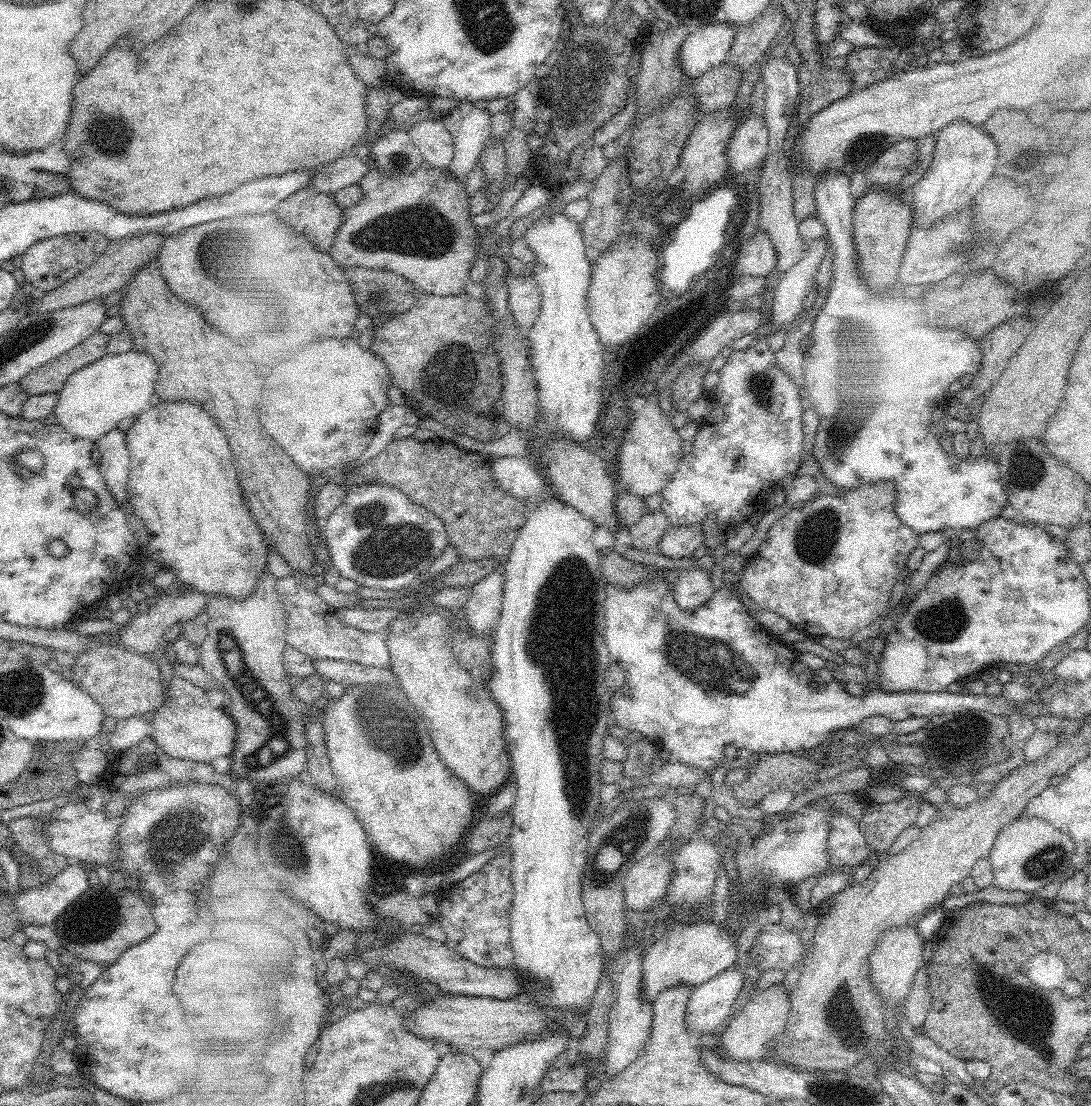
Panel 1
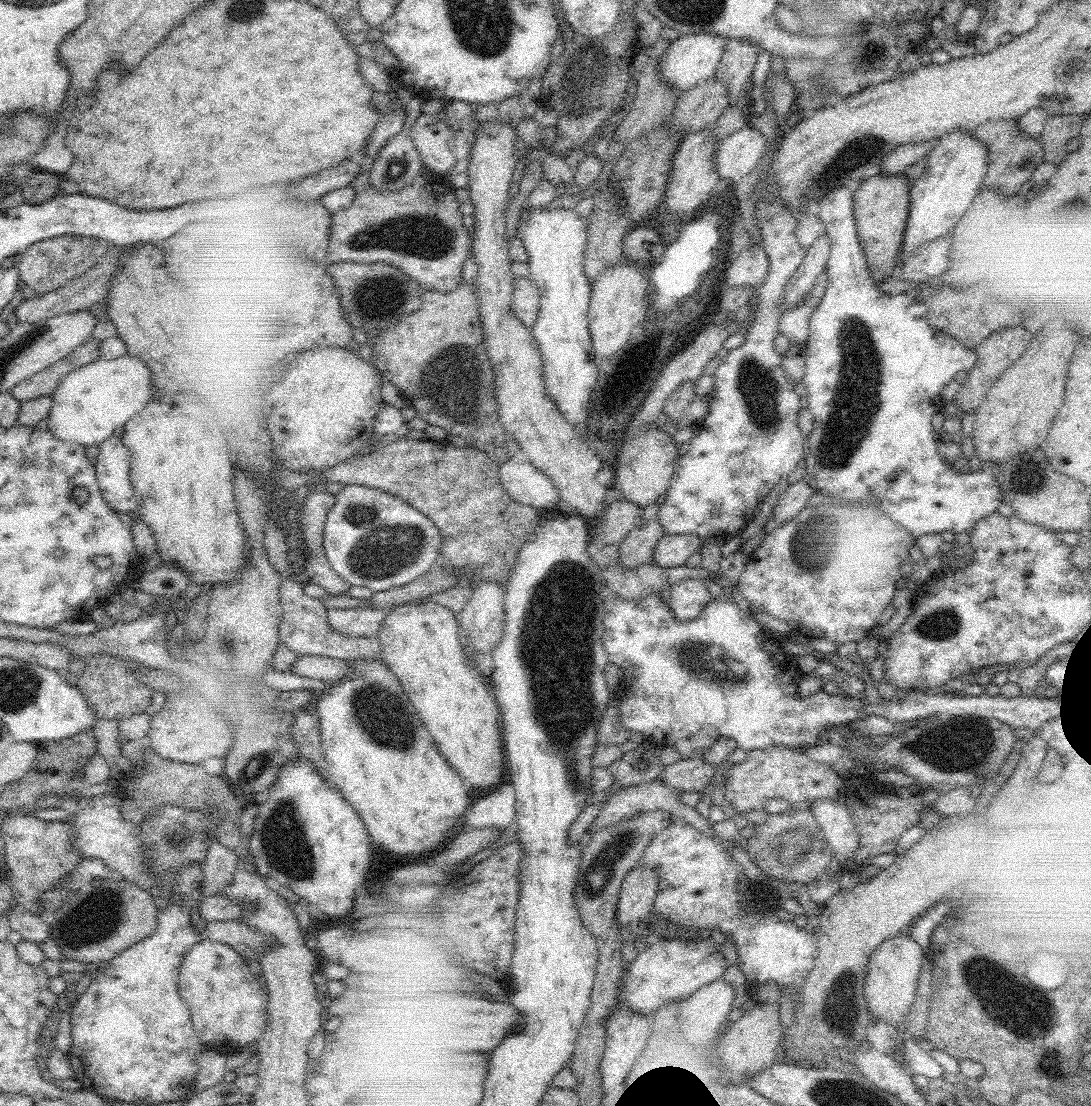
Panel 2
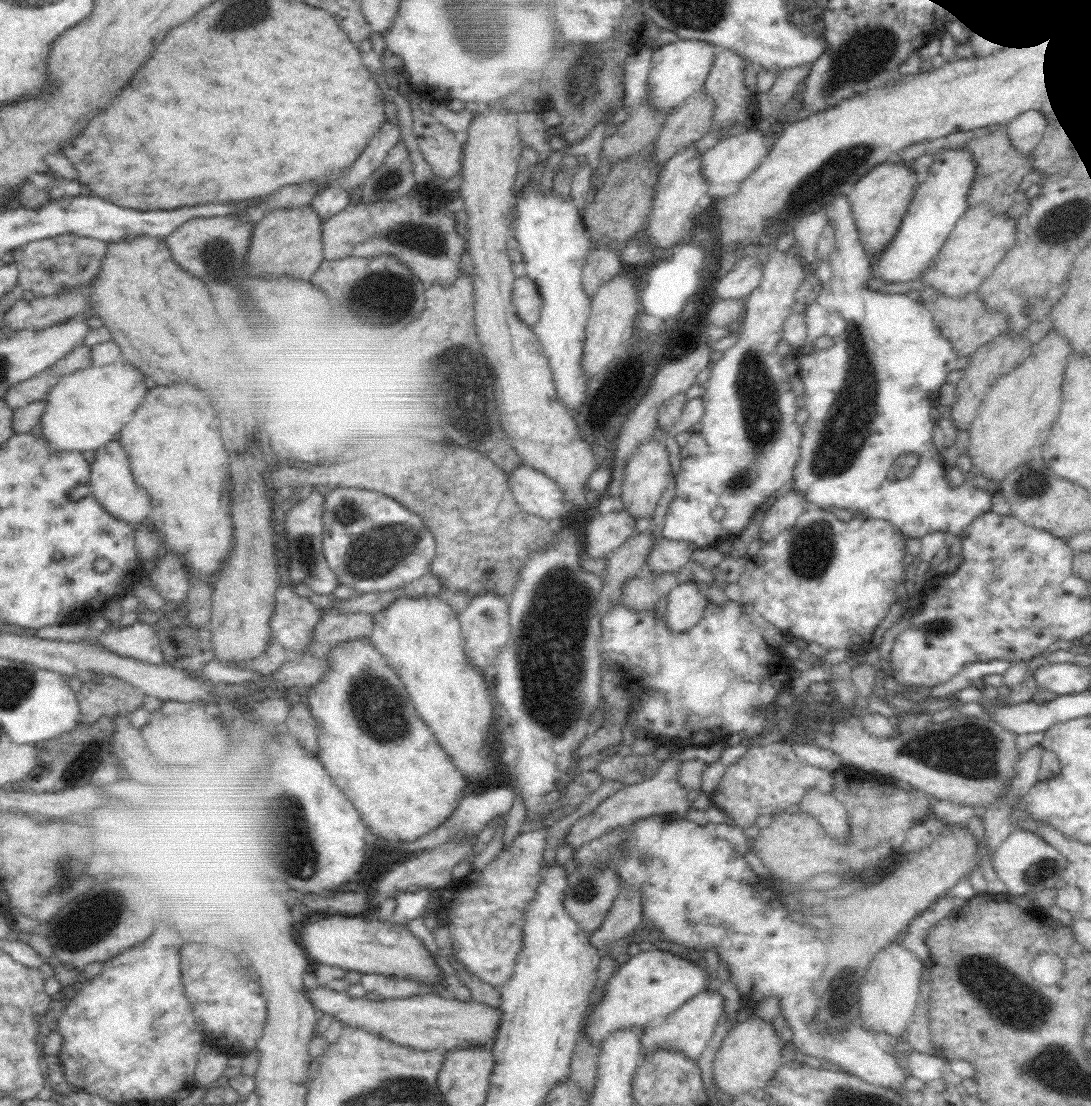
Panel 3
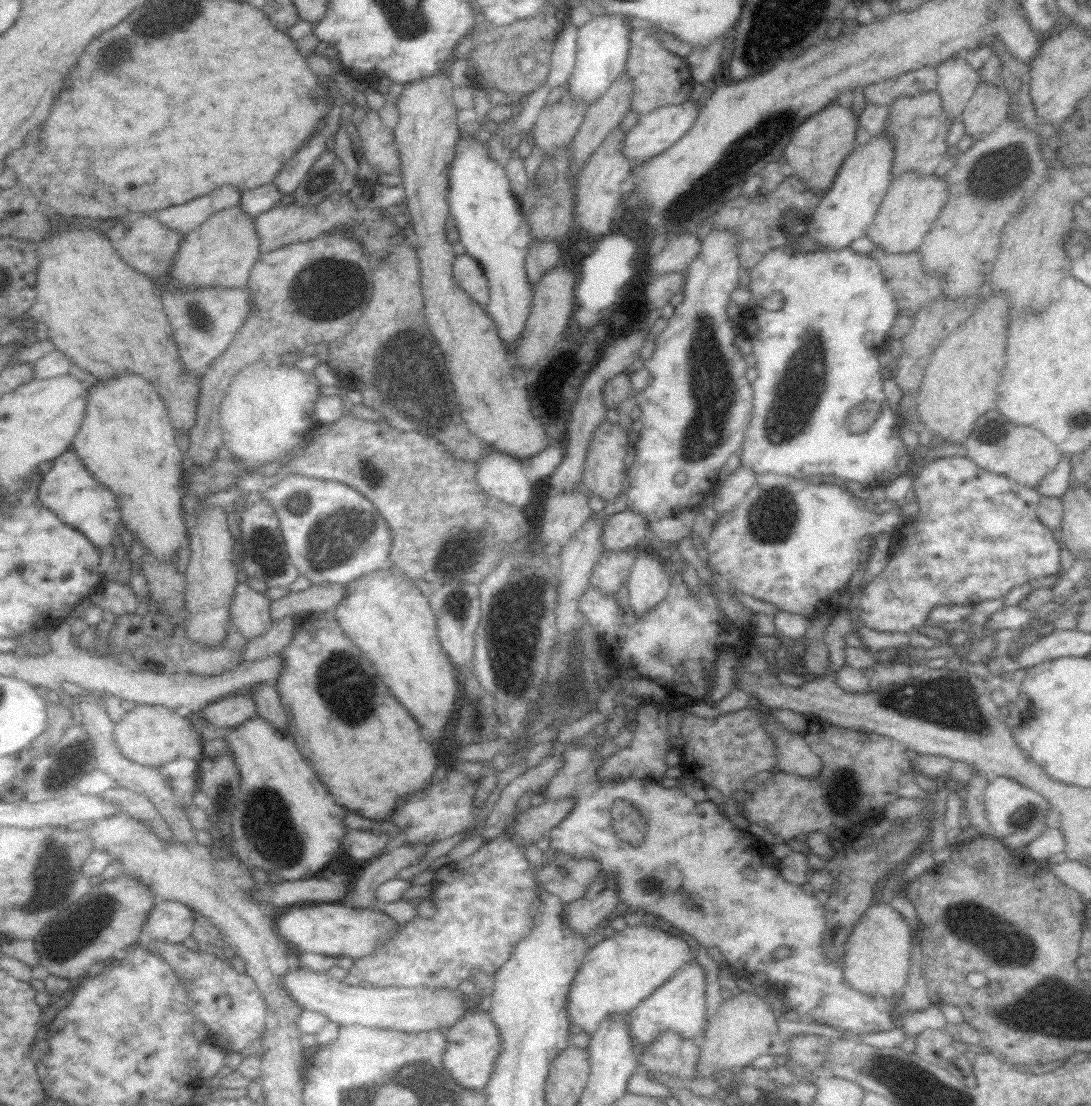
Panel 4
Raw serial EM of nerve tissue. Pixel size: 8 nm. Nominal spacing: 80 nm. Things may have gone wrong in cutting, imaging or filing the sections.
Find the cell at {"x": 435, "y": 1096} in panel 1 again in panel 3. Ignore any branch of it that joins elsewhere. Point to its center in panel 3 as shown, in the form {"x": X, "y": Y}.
{"x": 463, "y": 1083}

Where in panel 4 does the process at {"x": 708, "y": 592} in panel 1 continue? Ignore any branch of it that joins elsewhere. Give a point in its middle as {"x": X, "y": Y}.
{"x": 649, "y": 581}

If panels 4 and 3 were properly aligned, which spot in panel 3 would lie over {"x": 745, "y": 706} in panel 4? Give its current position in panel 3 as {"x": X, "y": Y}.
{"x": 769, "y": 745}

